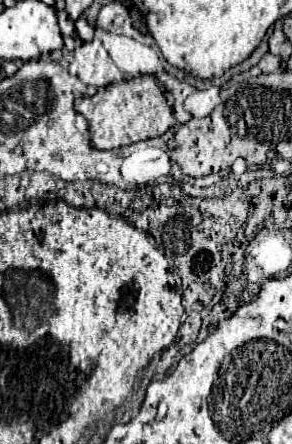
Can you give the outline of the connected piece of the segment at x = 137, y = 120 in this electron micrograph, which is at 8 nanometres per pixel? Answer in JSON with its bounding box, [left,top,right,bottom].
[75,75,175,149]

